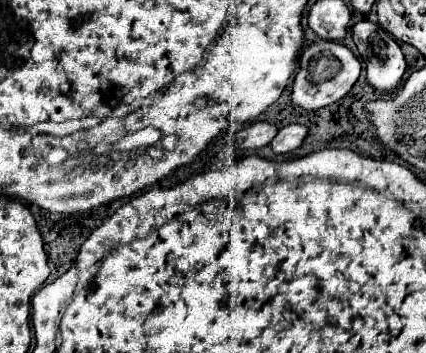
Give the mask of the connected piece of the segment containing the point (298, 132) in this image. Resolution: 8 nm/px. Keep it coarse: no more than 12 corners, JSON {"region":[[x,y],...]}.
{"region":[[289,124],[271,140],[275,154],[287,154],[301,146],[307,128]]}

